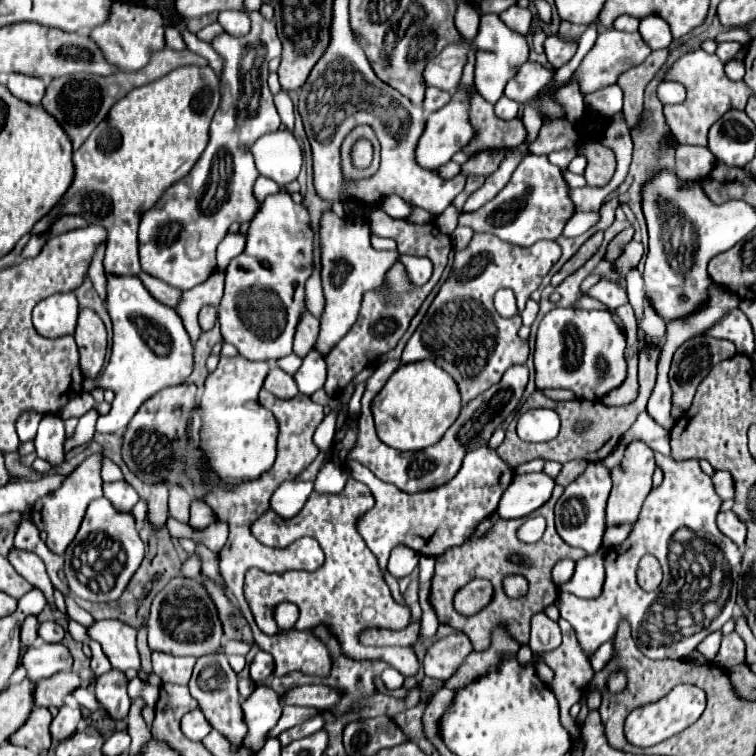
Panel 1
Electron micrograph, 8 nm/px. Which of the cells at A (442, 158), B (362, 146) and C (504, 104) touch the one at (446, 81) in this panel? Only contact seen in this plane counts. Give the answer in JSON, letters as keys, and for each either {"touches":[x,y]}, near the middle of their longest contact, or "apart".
{"A":{"touches":[462,70]},"B":"apart","C":"apart"}

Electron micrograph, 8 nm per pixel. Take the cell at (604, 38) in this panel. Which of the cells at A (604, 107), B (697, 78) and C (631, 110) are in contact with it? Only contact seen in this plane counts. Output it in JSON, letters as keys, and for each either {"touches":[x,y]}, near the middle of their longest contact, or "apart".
{"A":{"touches":[600,88]},"B":"apart","C":{"touches":[633,66]}}

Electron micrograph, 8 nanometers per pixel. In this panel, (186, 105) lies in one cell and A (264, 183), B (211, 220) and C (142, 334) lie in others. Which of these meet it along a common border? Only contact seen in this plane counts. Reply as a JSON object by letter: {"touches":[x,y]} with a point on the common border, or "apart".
{"A":"apart","B":{"touches":[179,179]},"C":{"touches":[120,274]}}

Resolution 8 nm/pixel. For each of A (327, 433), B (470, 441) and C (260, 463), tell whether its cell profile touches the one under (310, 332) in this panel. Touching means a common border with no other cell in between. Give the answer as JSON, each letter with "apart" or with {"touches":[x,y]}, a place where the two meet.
{"A":"apart","B":"apart","C":"apart"}

